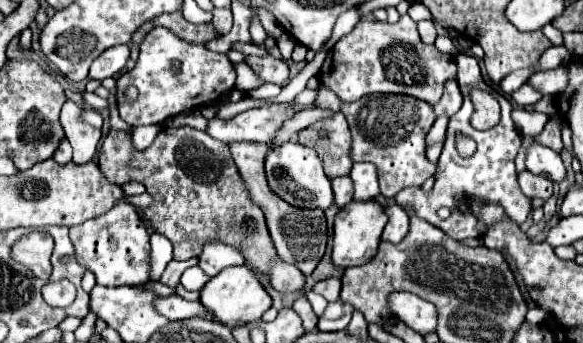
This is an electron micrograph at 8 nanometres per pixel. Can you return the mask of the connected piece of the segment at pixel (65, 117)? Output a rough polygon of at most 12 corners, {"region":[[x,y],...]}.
{"region":[[68,100],[60,124],[76,164],[92,160],[102,132],[82,120],[82,106]]}

